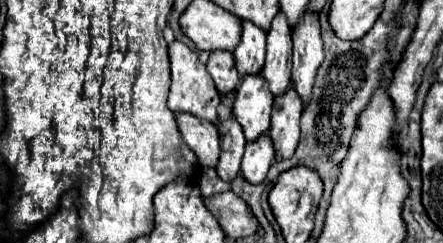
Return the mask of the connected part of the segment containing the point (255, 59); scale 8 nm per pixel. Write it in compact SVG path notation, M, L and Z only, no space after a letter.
M242 21L242 41L234 51L236 67L242 73L260 73L266 55L266 33L252 21Z

